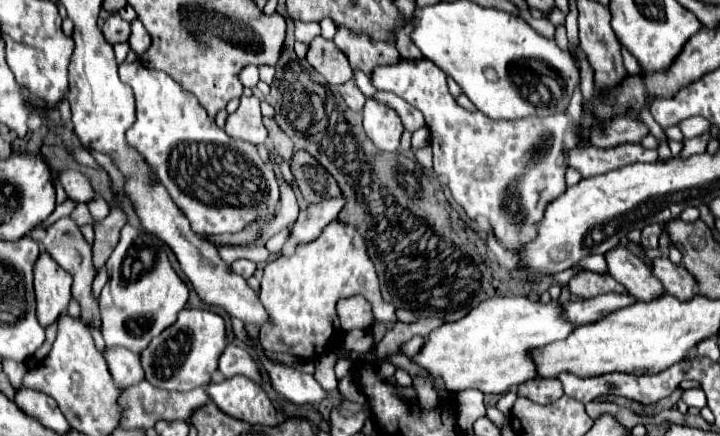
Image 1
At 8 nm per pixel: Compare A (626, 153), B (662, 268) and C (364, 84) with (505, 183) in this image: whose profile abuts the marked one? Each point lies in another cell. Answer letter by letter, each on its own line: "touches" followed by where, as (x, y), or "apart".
A: touches (567, 152)
B: apart
C: touches (372, 84)

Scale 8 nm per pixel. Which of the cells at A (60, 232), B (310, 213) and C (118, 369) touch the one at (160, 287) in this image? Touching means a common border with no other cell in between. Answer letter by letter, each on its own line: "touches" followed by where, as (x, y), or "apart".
A: touches (99, 316)
B: apart
C: touches (123, 347)

